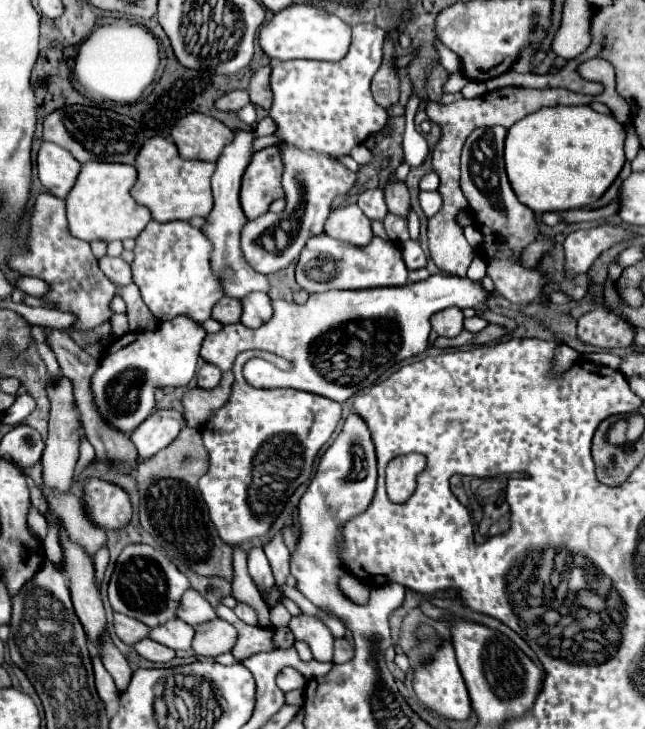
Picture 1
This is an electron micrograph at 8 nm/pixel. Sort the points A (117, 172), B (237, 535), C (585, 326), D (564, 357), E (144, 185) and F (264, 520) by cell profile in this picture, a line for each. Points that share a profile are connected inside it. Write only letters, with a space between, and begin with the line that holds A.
A
B F
C
D
E

